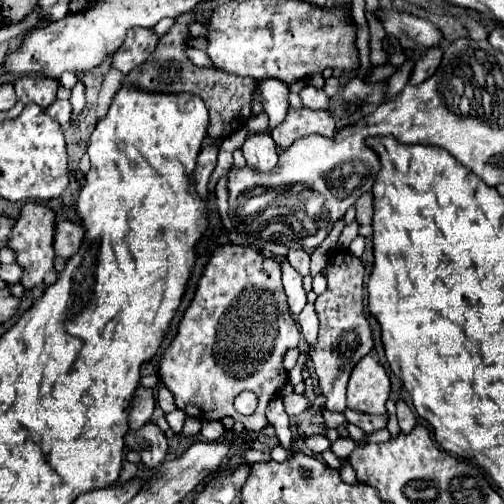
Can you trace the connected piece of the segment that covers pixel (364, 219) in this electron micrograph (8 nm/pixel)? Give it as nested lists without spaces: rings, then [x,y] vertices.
[[[362,195],[356,201],[356,221],[360,225],[370,225],[372,223],[372,195]]]

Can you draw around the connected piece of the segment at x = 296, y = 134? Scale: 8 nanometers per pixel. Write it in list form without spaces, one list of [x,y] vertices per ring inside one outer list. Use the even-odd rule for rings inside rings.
[[[290,105],[286,119],[276,127],[270,129],[270,137],[274,139],[274,143],[284,151],[288,149],[296,139],[304,137],[304,135],[324,135],[324,137],[332,137],[336,131],[334,127],[334,119],[330,117],[328,111],[320,111],[320,109],[294,109]]]

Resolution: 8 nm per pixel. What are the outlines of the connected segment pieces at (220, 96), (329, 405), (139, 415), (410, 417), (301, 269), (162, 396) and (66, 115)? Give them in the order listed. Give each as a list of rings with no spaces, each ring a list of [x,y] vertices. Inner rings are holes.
[[[180,15],[176,19],[176,23],[168,29],[168,33],[164,37],[160,37],[160,43],[156,47],[156,51],[150,55],[150,59],[132,69],[126,79],[124,79],[124,87],[136,87],[142,89],[146,93],[190,93],[190,95],[198,95],[206,109],[210,111],[210,127],[208,127],[208,135],[212,139],[226,139],[232,133],[236,133],[238,129],[242,129],[252,113],[252,93],[256,89],[256,81],[248,79],[248,77],[236,77],[236,75],[228,75],[216,69],[202,69],[196,67],[188,57],[186,57],[186,37],[188,37],[188,23],[192,21],[192,15]]]
[[[336,249],[330,255],[330,261],[324,269],[328,277],[328,289],[318,295],[314,307],[320,321],[320,335],[318,343],[310,349],[310,359],[314,363],[320,391],[326,397],[324,409],[342,413],[346,409],[346,383],[350,377],[352,367],[372,351],[372,329],[368,325],[368,319],[364,315],[364,265],[358,257],[350,255],[348,251]]]
[[[138,387],[134,401],[130,405],[130,429],[140,429],[150,421],[154,411],[154,391],[146,387]]]
[[[398,401],[396,403],[396,415],[398,415],[398,423],[400,423],[402,433],[410,433],[416,425],[416,415],[412,413],[412,409],[404,401]]]
[[[292,249],[286,259],[302,277],[310,275],[310,255],[304,249]]]
[[[160,387],[160,389],[158,389],[158,405],[162,407],[164,413],[170,413],[170,411],[176,409],[174,397],[172,397],[172,393],[170,393],[166,387]]]
[[[54,101],[48,109],[46,109],[46,113],[52,117],[52,119],[56,119],[62,127],[64,125],[68,125],[70,123],[70,115],[72,115],[72,105],[70,105],[70,101]]]

